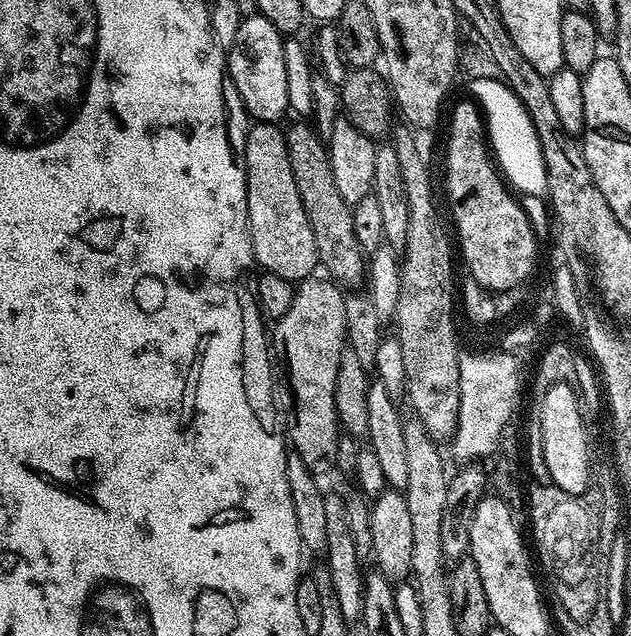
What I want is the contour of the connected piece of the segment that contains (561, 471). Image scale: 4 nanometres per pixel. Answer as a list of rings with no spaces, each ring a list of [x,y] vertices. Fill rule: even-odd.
[[[559,382],[540,394],[543,427],[543,459],[547,459],[549,481],[563,491],[578,497],[589,489],[591,466],[589,467],[589,437],[585,434],[587,422],[581,418],[577,404],[577,391],[572,384]]]

